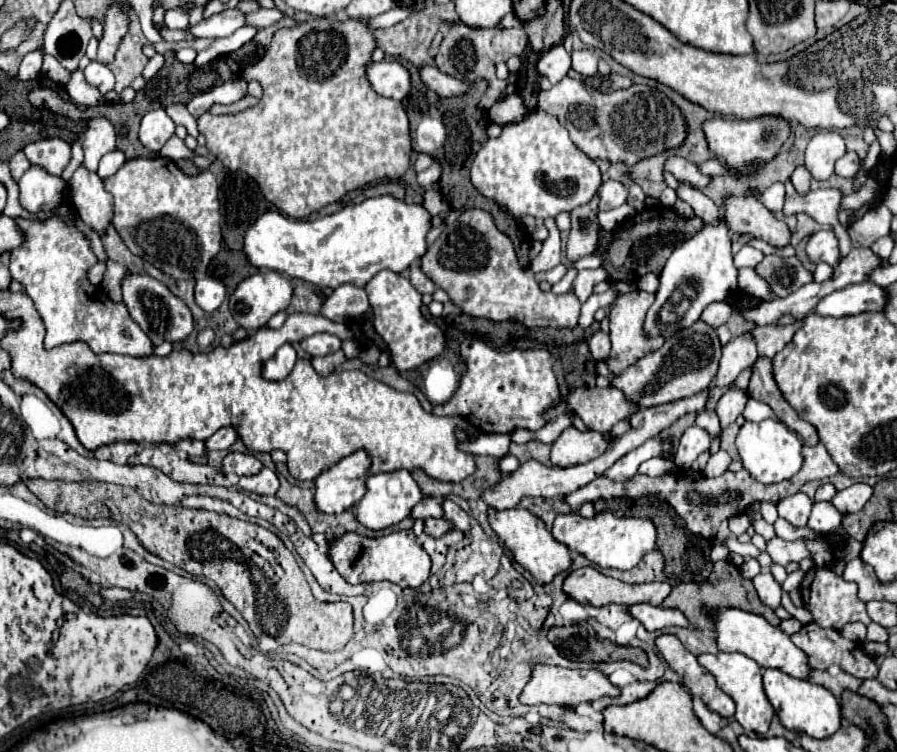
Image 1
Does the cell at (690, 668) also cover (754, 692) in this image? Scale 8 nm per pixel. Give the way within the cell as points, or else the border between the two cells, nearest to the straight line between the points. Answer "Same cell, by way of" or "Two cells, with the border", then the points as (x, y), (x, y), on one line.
Two cells, with the border (698, 658), (700, 665), (714, 676), (718, 687), (734, 700), (736, 708), (734, 716)

